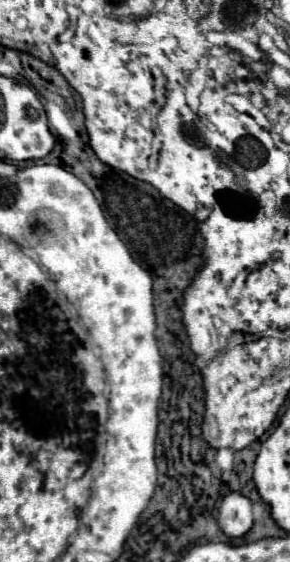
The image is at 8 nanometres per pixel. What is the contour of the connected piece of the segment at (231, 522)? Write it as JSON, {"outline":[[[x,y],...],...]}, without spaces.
{"outline":[[[227,493],[221,501],[219,507],[219,523],[225,535],[229,537],[243,537],[251,525],[253,525],[253,515],[251,515],[251,501],[243,497],[241,493]]]}

